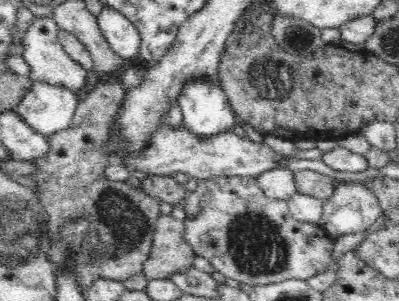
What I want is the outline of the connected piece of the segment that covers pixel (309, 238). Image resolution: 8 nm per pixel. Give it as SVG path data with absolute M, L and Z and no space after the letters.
M216 177L210 181L198 181L198 189L186 197L186 219L184 219L184 243L190 245L196 257L206 259L214 271L226 279L236 279L246 285L268 285L282 283L288 279L312 279L314 275L328 269L334 259L332 251L336 239L330 237L322 227L292 219L288 201L274 201L258 187L254 177Z

